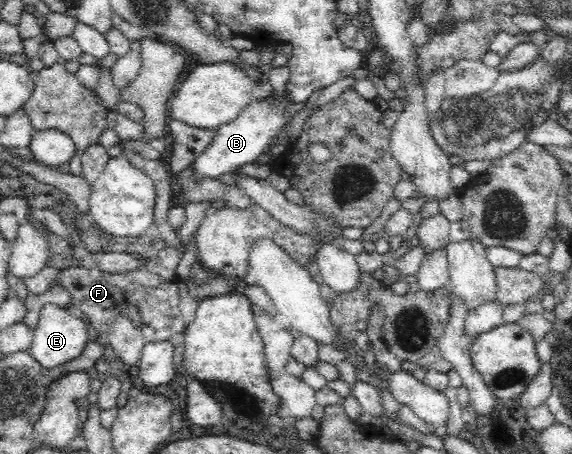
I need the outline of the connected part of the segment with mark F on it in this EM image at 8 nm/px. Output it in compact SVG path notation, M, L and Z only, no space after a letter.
M202 201L185 204L186 220L180 228L174 229L181 244L177 248L168 245L160 251L151 250L144 255L141 266L131 272L109 274L96 268L88 269L80 268L80 266L56 271L46 266L35 276L26 278L25 286L29 294L38 296L44 294L44 291L50 287L61 284L64 289L68 289L72 305L80 309L90 322L96 322L96 331L103 341L111 331L113 321L118 316L126 316L143 334L146 342L166 342L184 330L178 288L180 279L176 275L176 266L187 250L189 238L194 236L209 203L209 201Z

